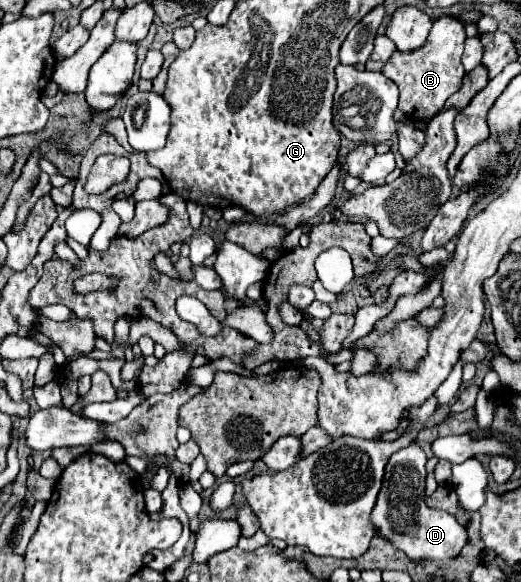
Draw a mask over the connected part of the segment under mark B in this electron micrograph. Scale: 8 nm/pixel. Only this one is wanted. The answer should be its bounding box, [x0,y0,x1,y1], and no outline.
[382,16,466,122]

